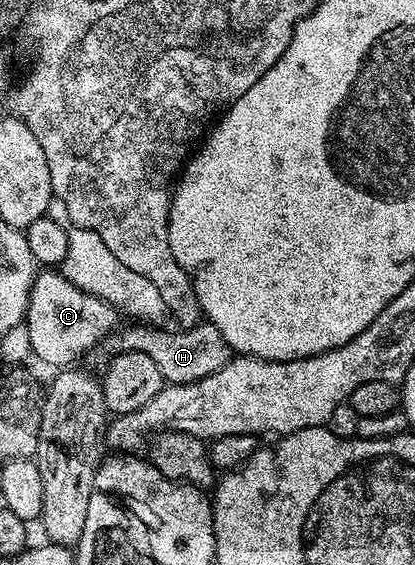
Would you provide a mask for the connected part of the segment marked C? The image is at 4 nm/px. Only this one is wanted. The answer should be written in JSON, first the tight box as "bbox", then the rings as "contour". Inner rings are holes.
{"bbox":[24,269,120,367],"contour":[[[54,269],[41,270],[30,288],[24,324],[30,335],[33,356],[54,367],[66,367],[104,338],[120,320],[116,309],[90,293],[82,292]]]}

